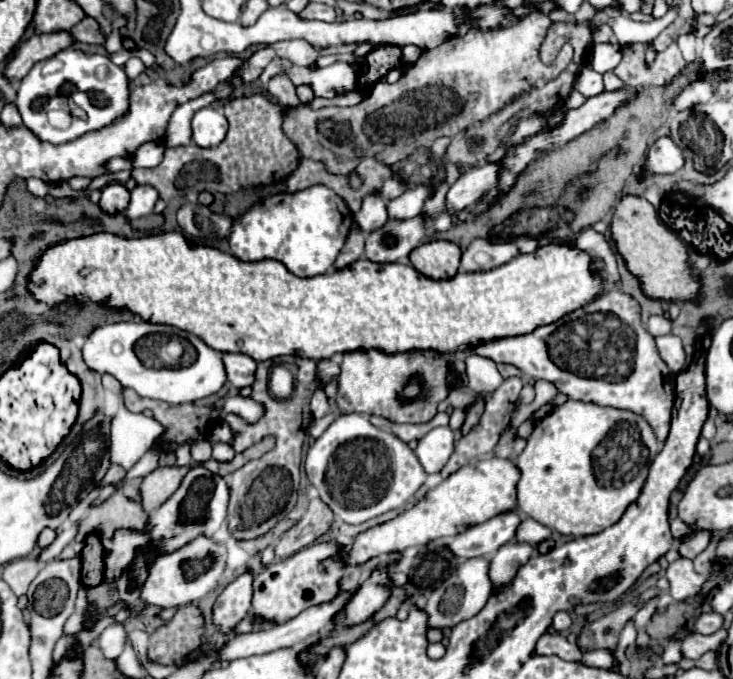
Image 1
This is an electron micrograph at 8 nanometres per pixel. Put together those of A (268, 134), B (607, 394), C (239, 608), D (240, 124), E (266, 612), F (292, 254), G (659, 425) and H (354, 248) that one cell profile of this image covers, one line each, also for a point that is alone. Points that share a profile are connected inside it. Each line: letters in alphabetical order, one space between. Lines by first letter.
A D
B G
C
E
F
H

